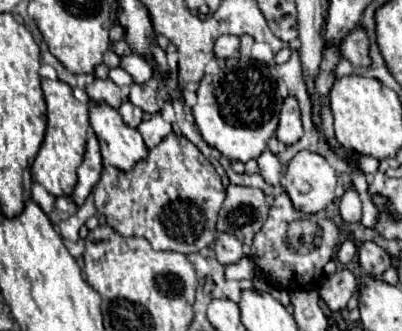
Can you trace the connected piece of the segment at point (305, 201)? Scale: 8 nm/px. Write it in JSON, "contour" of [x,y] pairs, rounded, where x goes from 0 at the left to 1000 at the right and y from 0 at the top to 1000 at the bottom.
{"contour":[[[741,459],[716,495],[706,568],[741,640],[791,647],[836,598],[836,514],[796,465]]]}

